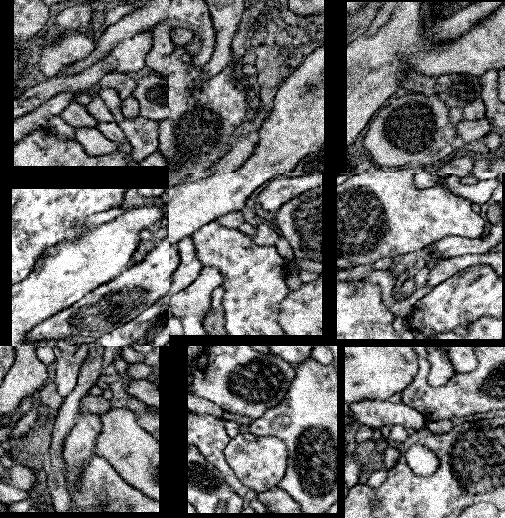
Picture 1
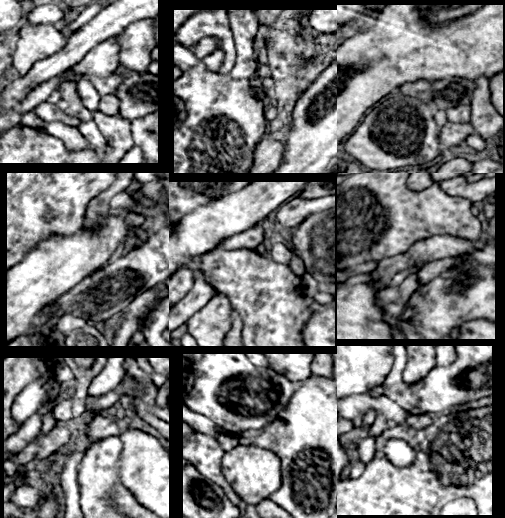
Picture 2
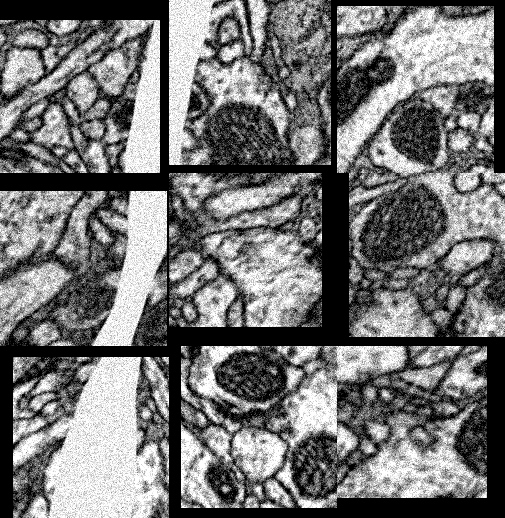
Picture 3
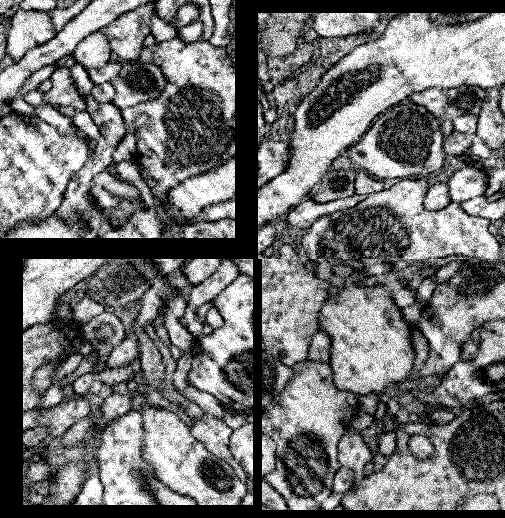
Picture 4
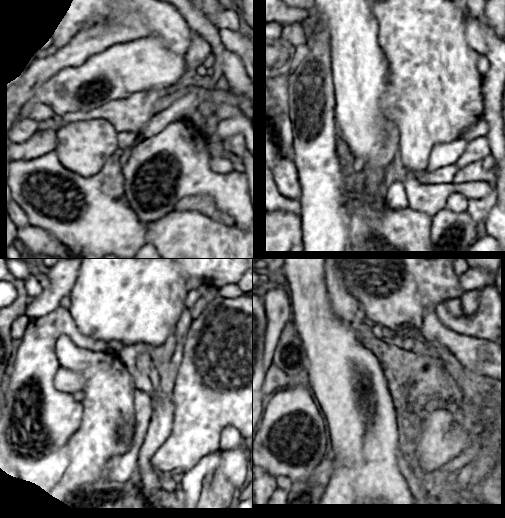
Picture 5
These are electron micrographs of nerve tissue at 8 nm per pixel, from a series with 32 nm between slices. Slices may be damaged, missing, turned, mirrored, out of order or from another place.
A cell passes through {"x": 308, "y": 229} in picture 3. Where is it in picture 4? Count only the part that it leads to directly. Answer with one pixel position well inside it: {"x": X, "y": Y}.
{"x": 288, "y": 255}

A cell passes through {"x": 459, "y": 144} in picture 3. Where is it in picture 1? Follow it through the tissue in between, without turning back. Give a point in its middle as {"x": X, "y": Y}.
{"x": 469, "y": 132}

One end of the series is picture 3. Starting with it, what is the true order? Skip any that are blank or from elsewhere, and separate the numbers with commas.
3, 4, 2, 5, 1

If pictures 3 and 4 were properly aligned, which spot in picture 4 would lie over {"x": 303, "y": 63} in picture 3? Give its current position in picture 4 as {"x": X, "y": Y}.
{"x": 288, "y": 79}

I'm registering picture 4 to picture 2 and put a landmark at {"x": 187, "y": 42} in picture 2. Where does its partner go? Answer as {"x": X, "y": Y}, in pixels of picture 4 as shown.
{"x": 164, "y": 11}

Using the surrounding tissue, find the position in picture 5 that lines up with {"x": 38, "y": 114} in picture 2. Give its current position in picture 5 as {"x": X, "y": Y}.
{"x": 482, "y": 137}

